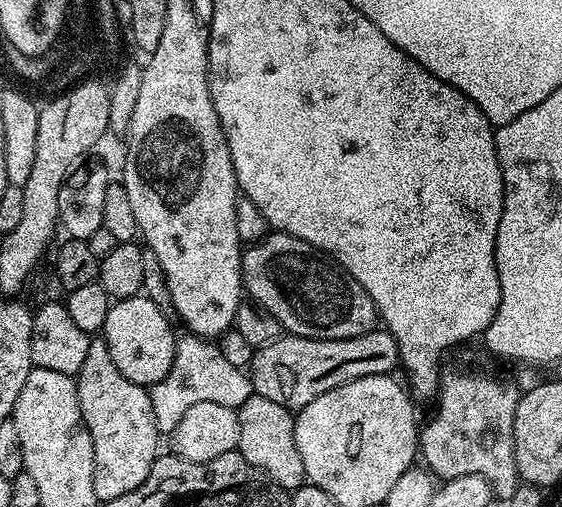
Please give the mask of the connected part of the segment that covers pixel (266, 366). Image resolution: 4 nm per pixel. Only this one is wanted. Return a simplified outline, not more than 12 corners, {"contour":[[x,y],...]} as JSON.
{"contour":[[381,327],[330,341],[282,335],[254,352],[256,396],[300,411],[398,365]]}

